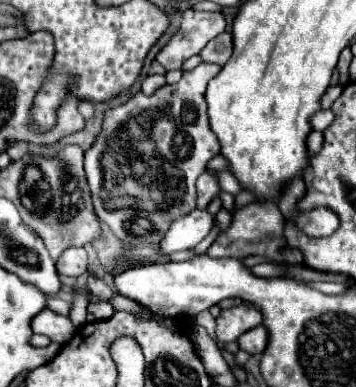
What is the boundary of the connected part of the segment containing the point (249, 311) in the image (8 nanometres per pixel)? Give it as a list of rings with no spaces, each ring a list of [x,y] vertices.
[[[241,304],[241,306],[233,306],[233,308],[227,308],[227,310],[221,310],[219,318],[215,320],[217,322],[217,328],[215,328],[217,340],[223,342],[223,344],[225,342],[233,342],[243,332],[259,326],[261,320],[263,320],[261,312],[255,310],[249,304]]]

